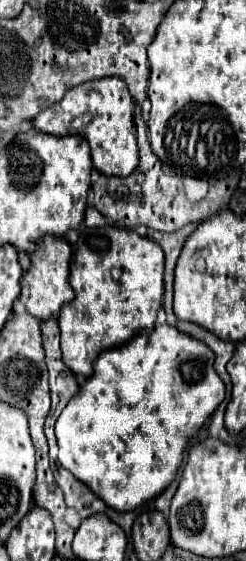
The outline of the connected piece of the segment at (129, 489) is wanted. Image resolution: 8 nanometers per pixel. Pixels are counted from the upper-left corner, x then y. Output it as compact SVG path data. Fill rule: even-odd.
M158 324L150 334L148 332L136 334L130 342L126 342L114 350L106 350L98 356L98 360L94 364L92 378L88 378L88 382L66 404L66 410L62 410L62 414L56 420L56 438L58 438L58 446L60 446L58 460L60 460L62 468L70 470L80 482L86 482L86 486L90 486L90 490L94 490L94 494L98 494L98 498L102 498L102 502L106 502L108 508L112 508L116 512L130 512L130 510L142 506L144 502L156 498L158 494L162 494L164 488L174 480L176 470L182 464L188 438L192 438L202 428L206 418L210 418L214 414L214 410L220 406L220 402L224 398L226 398L226 386L224 386L222 378L218 376L218 372L214 370L214 352L204 342L194 340L188 334L178 332L174 326Z

